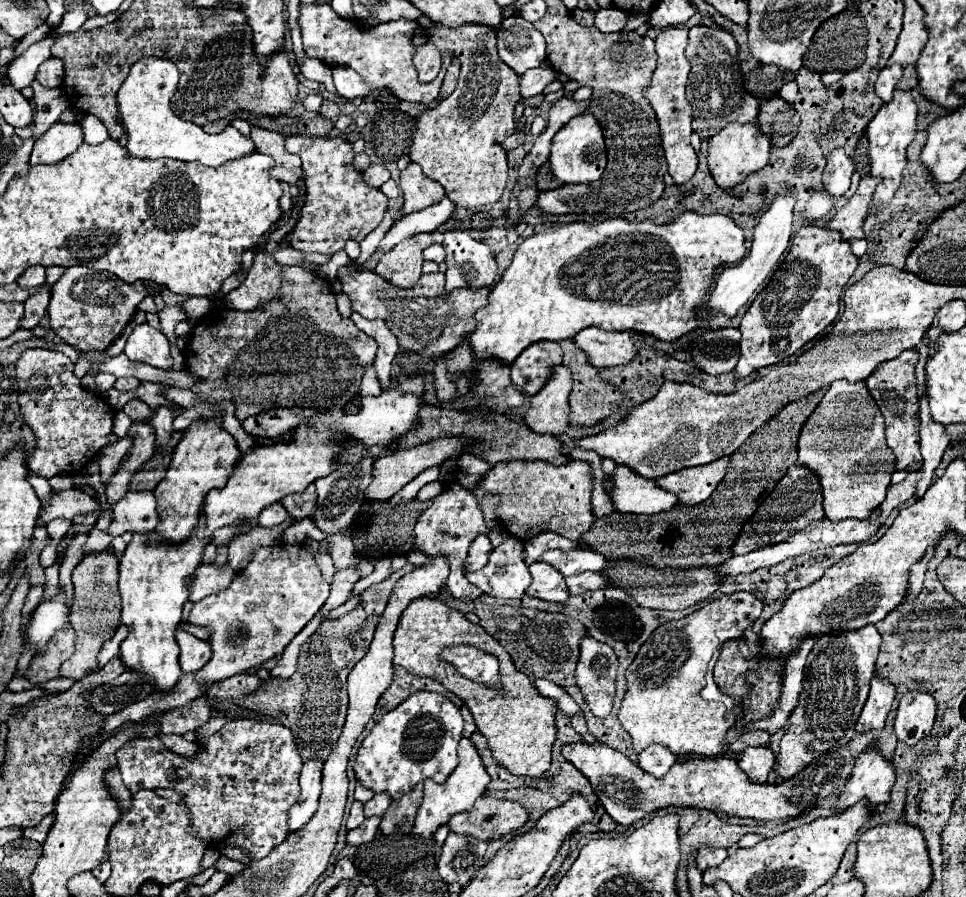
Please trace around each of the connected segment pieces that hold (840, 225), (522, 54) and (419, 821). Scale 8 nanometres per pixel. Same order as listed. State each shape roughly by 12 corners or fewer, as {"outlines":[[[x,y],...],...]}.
{"outlines":[[[862,177],[858,191],[838,209],[828,229],[862,239],[872,193],[880,181]],[[520,15],[502,21],[498,55],[518,73],[546,59],[544,35]],[[460,739],[458,767],[424,781],[414,835],[432,837],[472,809],[490,777],[476,745]]]}

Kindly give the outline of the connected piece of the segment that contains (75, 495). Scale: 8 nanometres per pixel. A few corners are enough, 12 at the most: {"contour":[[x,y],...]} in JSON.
{"contour":[[78,489],[52,495],[42,525],[94,513],[98,501]]}

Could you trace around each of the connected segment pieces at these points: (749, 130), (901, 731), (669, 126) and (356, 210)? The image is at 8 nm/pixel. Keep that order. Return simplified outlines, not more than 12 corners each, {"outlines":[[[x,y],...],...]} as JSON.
{"outlines":[[[728,123],[708,139],[714,181],[734,187],[768,163],[756,123]],[[910,691],[900,699],[894,733],[916,745],[936,719],[936,699]],[[688,29],[658,33],[652,105],[676,185],[696,171],[684,89]],[[290,135],[306,201],[288,243],[332,255],[388,211],[344,137]]]}

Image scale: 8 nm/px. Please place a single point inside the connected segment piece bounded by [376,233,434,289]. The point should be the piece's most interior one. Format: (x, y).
(402, 266)

